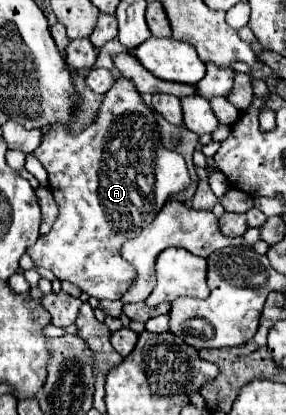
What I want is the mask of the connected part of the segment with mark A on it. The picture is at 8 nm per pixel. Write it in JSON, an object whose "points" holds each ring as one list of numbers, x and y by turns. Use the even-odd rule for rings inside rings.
{"points":[[123,76,117,78,107,92,95,124,79,134,71,134,65,126,55,126,41,136,39,148,33,156,47,170,51,194,59,208,59,216,47,236,41,236,35,246,27,250,35,266,51,270,59,280,69,280,81,292,97,300,119,300,135,282,135,268,121,258,121,246,141,234,145,226,153,222,163,204,177,192,191,184,187,164,183,156,171,152,159,144,159,132,155,128,155,114,143,102,135,86]]}

